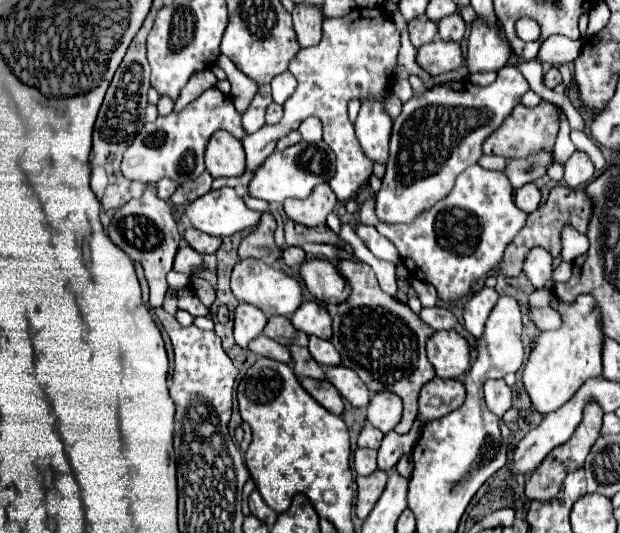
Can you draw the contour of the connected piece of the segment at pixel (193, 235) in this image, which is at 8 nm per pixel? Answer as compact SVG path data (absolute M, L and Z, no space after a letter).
M187 228L185 234L183 234L185 242L197 250L199 254L213 254L219 246L221 246L221 238L215 238L215 236L209 236L205 232L199 232L195 228Z

